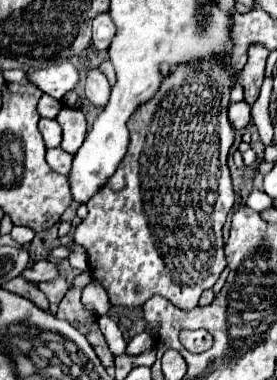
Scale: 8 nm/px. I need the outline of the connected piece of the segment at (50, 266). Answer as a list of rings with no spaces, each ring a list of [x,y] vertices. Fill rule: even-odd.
[[[38,260],[34,266],[26,268],[26,272],[22,272],[22,276],[24,276],[26,280],[34,282],[34,284],[44,282],[44,280],[50,282],[50,280],[54,280],[58,274],[60,274],[60,272],[58,272],[58,266],[56,266],[54,262],[50,262],[50,260]]]

